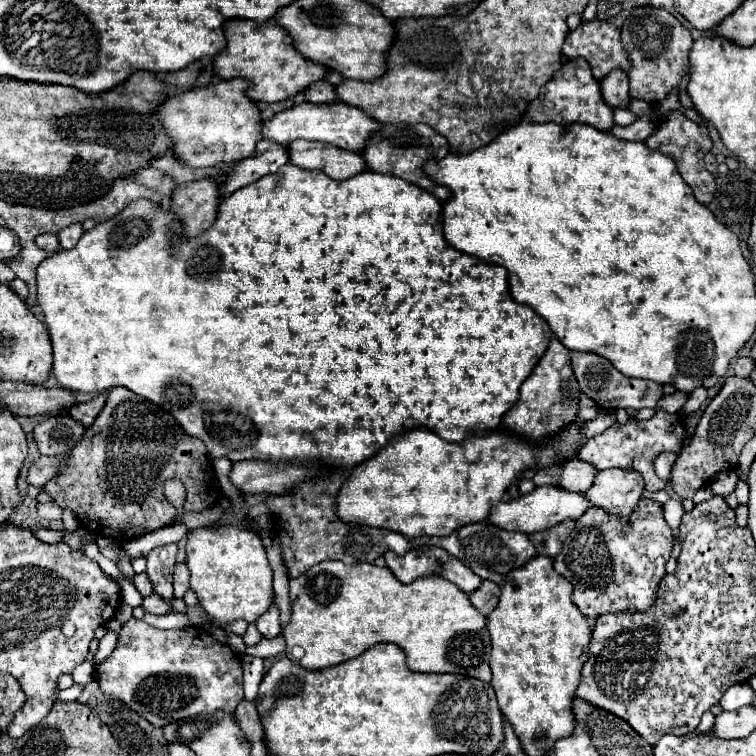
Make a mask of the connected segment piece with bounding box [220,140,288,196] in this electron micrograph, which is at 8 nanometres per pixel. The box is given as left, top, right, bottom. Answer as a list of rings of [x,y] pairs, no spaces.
[[[262,140],[258,142],[256,156],[236,162],[234,168],[228,170],[220,184],[220,194],[232,194],[242,186],[260,180],[266,174],[274,174],[284,164],[288,164],[288,146],[276,144],[274,140]]]

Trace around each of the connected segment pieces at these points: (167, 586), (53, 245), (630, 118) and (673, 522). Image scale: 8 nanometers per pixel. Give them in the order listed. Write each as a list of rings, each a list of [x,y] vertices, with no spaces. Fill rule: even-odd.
[[[176,544],[154,548],[146,560],[148,560],[146,574],[150,576],[150,580],[154,584],[154,592],[160,598],[172,602],[174,600],[172,572],[174,572],[174,564],[176,564]]]
[[[42,234],[36,238],[36,244],[40,248],[48,248],[48,254],[54,254],[58,250],[58,236],[56,234]]]
[[[616,110],[614,112],[614,122],[618,124],[618,126],[630,126],[632,122],[636,122],[636,114],[632,114],[630,110]]]
[[[668,500],[664,506],[662,506],[662,510],[664,510],[664,520],[668,522],[668,526],[672,528],[672,532],[676,534],[678,532],[678,526],[680,526],[680,520],[682,520],[682,516],[684,516],[684,508],[682,508],[682,504],[680,504],[680,500]]]

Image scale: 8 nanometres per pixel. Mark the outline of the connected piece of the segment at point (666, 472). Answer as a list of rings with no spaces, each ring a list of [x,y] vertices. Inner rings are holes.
[[[662,452],[662,456],[654,460],[654,470],[662,480],[670,478],[670,470],[672,470],[672,464],[676,462],[676,456],[678,456],[676,452]]]

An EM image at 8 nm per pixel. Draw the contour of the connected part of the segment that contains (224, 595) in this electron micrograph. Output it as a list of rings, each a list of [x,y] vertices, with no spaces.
[[[214,526],[214,528],[194,528],[188,530],[188,544],[186,544],[186,564],[190,568],[190,586],[198,594],[200,606],[218,622],[228,624],[232,620],[246,620],[256,622],[274,602],[274,590],[272,590],[272,568],[266,558],[266,550],[262,546],[262,540],[256,532],[244,530],[240,526]]]

